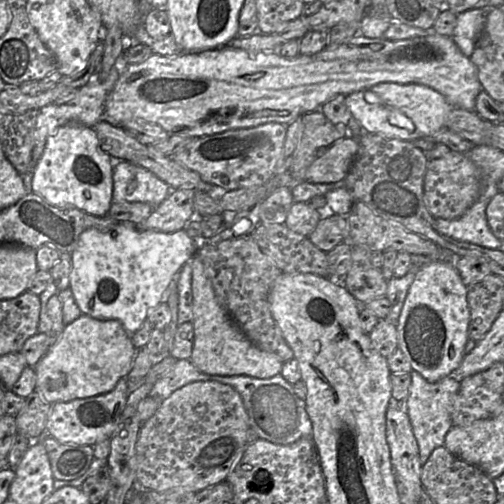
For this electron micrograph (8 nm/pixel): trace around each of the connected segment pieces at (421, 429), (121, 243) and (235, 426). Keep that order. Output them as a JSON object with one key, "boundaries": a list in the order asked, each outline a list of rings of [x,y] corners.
{"boundaries":[[[[413,370],[410,375],[411,385],[409,394],[404,402],[404,408],[408,413],[419,447],[420,462],[423,465],[435,448],[444,445],[446,434],[453,427],[453,406],[459,391],[460,382],[452,375],[434,383],[428,382],[418,372]]],[[[121,222],[107,230],[86,229],[71,252],[72,267],[69,288],[82,312],[96,319],[117,319],[125,330],[133,334],[146,320],[149,312],[161,303],[165,290],[181,268],[199,250],[199,243],[180,229],[173,233],[148,230],[131,222]]],[[[215,380],[189,383],[162,401],[156,413],[142,424],[136,443],[136,482],[157,492],[183,487],[195,493],[222,483],[248,445],[249,426],[250,420],[242,397],[231,385]]]]}

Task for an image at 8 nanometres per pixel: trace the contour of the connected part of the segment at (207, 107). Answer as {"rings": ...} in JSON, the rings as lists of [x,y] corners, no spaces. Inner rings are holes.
{"rings":[[[431,32],[427,36],[414,37],[403,40],[388,40],[385,38],[367,38],[357,34],[341,43],[326,46],[322,51],[314,55],[298,54],[294,58],[284,58],[276,53],[248,52],[243,49],[225,45],[216,49],[202,52],[182,52],[174,56],[162,56],[153,53],[148,59],[141,63],[130,64],[118,77],[113,89],[107,96],[104,106],[104,115],[113,125],[121,125],[128,120],[142,120],[154,123],[163,128],[170,135],[203,137],[218,134],[227,130],[250,128],[264,123],[280,123],[288,125],[296,118],[309,112],[319,110],[320,107],[338,95],[348,95],[363,90],[379,83],[392,82],[399,84],[417,83],[426,85],[443,95],[454,107],[468,111],[474,111],[476,98],[483,90],[478,79],[477,69],[469,57],[465,56],[455,44],[451,36],[442,36]]]}

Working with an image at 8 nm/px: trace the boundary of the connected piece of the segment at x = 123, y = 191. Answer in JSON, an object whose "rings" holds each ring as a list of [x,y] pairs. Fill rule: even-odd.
{"rings":[[[126,161],[114,164],[112,203],[142,202],[156,208],[170,192],[170,186],[151,171]]]}

